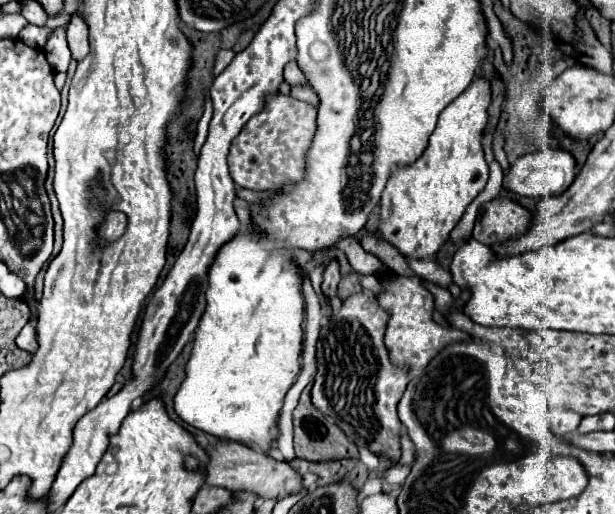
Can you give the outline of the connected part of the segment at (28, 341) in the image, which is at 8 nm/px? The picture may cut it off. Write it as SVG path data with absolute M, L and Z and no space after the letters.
M32 319L24 325L20 335L16 337L16 345L24 351L30 351L30 353L36 351L36 319Z

